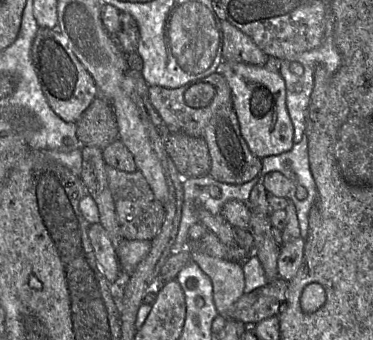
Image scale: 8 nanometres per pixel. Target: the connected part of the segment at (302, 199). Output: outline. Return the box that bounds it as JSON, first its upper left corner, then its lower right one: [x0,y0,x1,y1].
[261,134,317,239]

